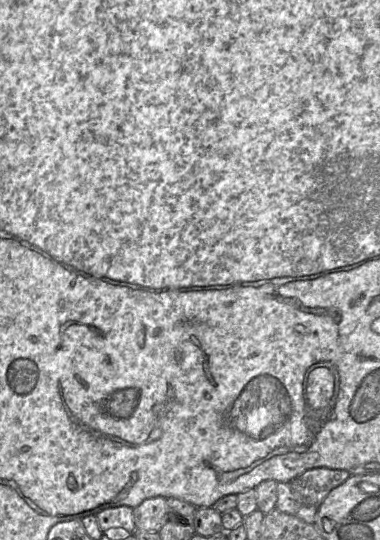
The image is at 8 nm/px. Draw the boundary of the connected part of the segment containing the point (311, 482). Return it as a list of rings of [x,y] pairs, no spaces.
[[[325,467],[313,468],[284,483],[277,483],[276,509],[314,524],[326,496],[344,483],[350,473]]]

